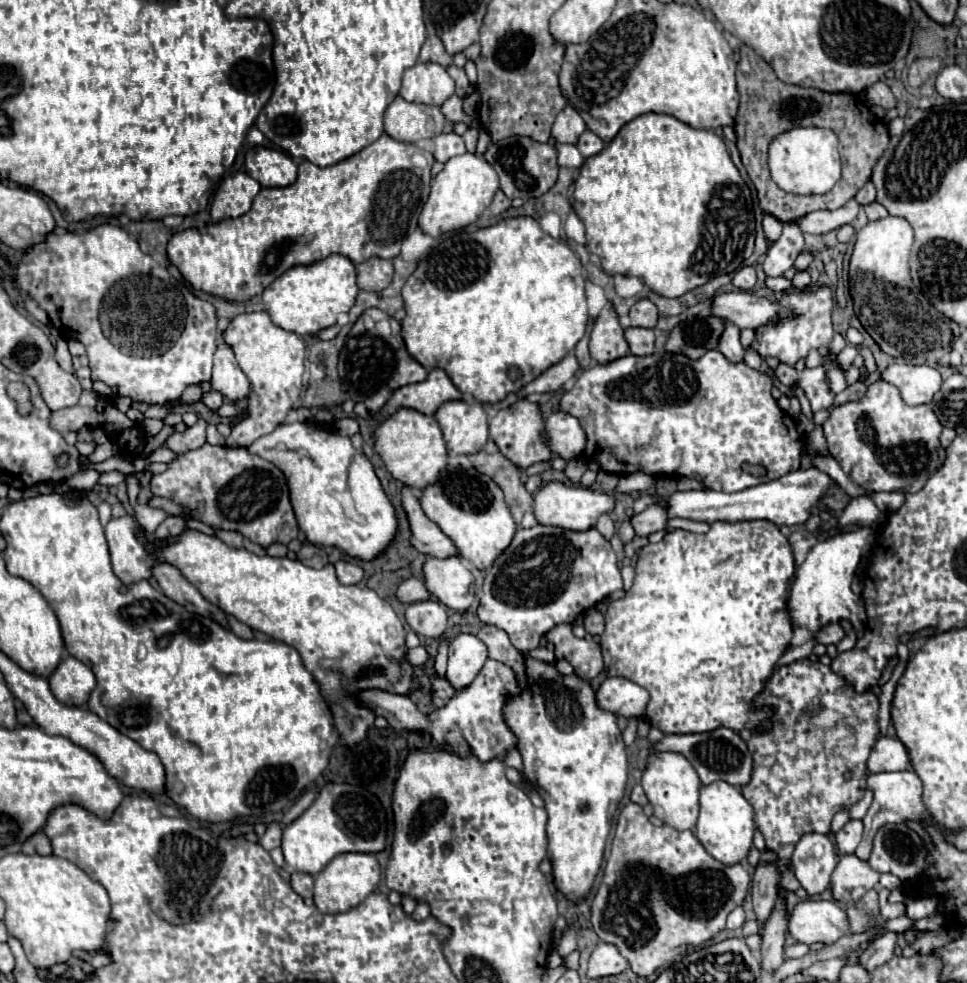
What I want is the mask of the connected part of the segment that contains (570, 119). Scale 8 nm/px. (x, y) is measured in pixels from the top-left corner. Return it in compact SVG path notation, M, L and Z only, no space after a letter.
M565 106L559 114L557 114L557 120L553 124L553 138L559 142L559 144L575 144L577 138L585 132L585 122L583 118L579 116L579 112L573 108L573 106Z

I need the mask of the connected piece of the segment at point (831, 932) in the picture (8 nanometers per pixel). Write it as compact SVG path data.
M803 900L787 920L787 932L795 942L833 944L849 928L845 910L829 900Z

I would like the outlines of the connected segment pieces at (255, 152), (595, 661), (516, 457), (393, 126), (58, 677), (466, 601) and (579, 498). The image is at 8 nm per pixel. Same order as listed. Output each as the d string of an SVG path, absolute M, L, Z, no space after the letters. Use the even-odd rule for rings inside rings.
M251 148L245 156L245 168L263 188L289 186L297 178L297 166L289 154L273 148Z
M559 624L557 628L549 630L545 638L555 644L555 658L567 660L575 668L575 674L579 678L591 680L603 670L599 644L593 640L575 638L571 624Z
M527 398L517 400L513 406L499 410L497 416L489 424L489 436L493 438L501 454L521 470L529 468L535 462L553 458L553 452L547 446L543 430L545 430L545 418L541 414L541 408L537 402L529 402Z
M395 96L395 100L387 106L383 116L385 134L411 144L441 134L445 124L447 120L439 106L413 104L403 100L401 96Z
M73 656L61 660L59 668L49 678L51 692L67 706L85 706L95 684L97 680L93 670Z
M459 556L449 560L429 558L423 566L427 590L447 608L465 614L475 600L475 578Z
M549 482L539 488L535 494L535 518L539 524L545 526L557 526L563 530L575 530L583 532L595 526L597 518L601 514L611 514L615 510L615 498L603 492L593 492L589 488L581 486L565 486L561 482Z

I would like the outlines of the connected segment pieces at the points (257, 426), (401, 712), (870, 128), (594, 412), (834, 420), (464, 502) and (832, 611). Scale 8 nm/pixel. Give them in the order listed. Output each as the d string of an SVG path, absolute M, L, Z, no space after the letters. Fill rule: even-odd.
M267 312L235 316L223 332L223 338L233 348L237 362L251 384L245 418L233 426L225 444L247 448L259 436L273 432L299 402L305 374L305 346L297 334L275 326Z
M489 658L469 688L457 692L453 700L449 700L449 704L435 708L431 714L421 712L415 706L415 702L407 696L397 696L381 690L361 692L359 698L369 708L373 708L375 714L387 718L387 722L397 732L419 732L431 736L431 740L443 746L447 752L455 752L459 756L473 754L481 762L491 762L491 760L505 760L507 750L517 744L517 736L505 724L503 716L503 706L507 704L507 698L517 694L519 694L519 682L515 672L507 664Z
M741 46L741 60L737 64L737 90L741 94L739 114L735 118L737 148L741 152L743 166L757 188L761 210L775 216L781 222L795 222L801 216L815 210L841 208L871 178L873 166L889 146L889 132L885 124L865 104L861 104L861 100L855 94L845 94L845 92L831 94L817 88L801 88L801 86L785 84L775 76L773 68L749 46ZM795 126L833 128L833 132L837 132L839 136L843 174L835 184L835 188L823 196L789 194L781 190L769 176L767 148L773 136Z
M709 350L699 360L691 360L685 354L669 354L669 352L663 354L663 356L661 354L651 354L651 356L633 356L633 354L629 354L629 356L625 356L625 360L615 360L613 364L607 364L607 366L595 364L593 368L583 370L581 376L575 380L573 388L565 392L565 396L561 400L561 410L569 412L569 414L573 414L573 416L577 416L581 420L581 424L583 424L587 436L589 436L589 444L585 448L585 458L595 460L605 472L625 476L625 474L633 474L633 472L641 470L641 472L651 474L651 476L653 474L665 474L665 476L671 476L671 478L687 476L687 478L695 478L697 482L701 482L709 490L739 492L739 490L745 490L749 486L757 486L757 484L763 484L763 482L769 482L769 480L777 480L785 472L799 470L799 464L801 464L801 450L803 450L805 440L803 440L801 432L797 430L797 424L793 422L793 418L789 414L785 414L777 406L777 400L771 396L771 388L773 388L771 374L753 370L745 362L733 364L719 350ZM745 462L749 462L753 466L763 466L765 474L763 476L751 476L743 468Z
M879 380L867 388L867 394L859 402L847 402L841 406L835 406L831 410L831 418L823 424L823 432L829 444L831 456L841 464L843 472L851 476L853 482L867 490L875 492L919 492L929 476L937 472L941 466L941 444L939 434L943 426L939 424L937 416L933 416L933 410L929 404L921 406L907 406L901 400L901 394L897 388L885 380Z
M443 468L435 484L423 488L421 508L457 544L459 554L471 560L479 570L487 570L489 564L493 564L493 560L497 560L497 556L501 556L511 544L515 534L515 522L503 500L501 488L475 468Z
M859 528L855 532L839 532L829 536L811 548L805 562L797 568L795 582L789 588L789 612L795 626L803 626L815 634L829 622L849 620L855 630L865 630L865 606L863 600L851 592L851 582L861 556L871 550L873 540L875 532L871 528Z

